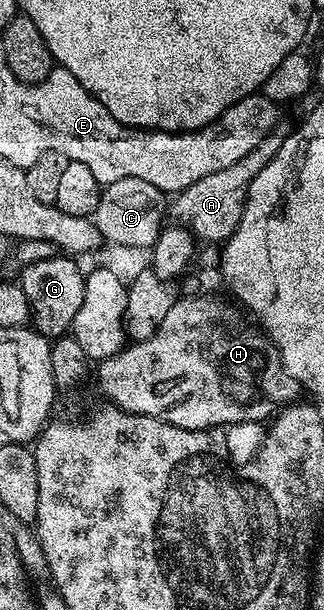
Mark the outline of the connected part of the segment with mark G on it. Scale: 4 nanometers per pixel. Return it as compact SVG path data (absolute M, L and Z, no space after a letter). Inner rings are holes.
M58 255L32 261L20 270L19 284L29 304L31 325L42 337L56 339L66 336L72 330L75 315L79 315L79 307L83 307L85 273L73 261L76 260L72 256Z

